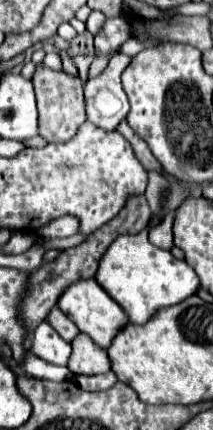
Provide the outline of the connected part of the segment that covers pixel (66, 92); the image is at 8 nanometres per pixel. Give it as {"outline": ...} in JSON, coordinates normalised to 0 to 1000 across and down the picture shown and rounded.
{"outline":[[[225,156],[169,160],[150,193],[160,193],[160,212],[169,212],[169,235],[178,235],[178,263],[188,263],[188,277],[178,277],[188,314],[207,323],[225,323],[235,333],[291,333],[291,328],[338,323],[357,314],[366,295],[404,281],[394,216],[385,216],[394,193],[376,184],[347,184],[282,165],[244,165]]]}

